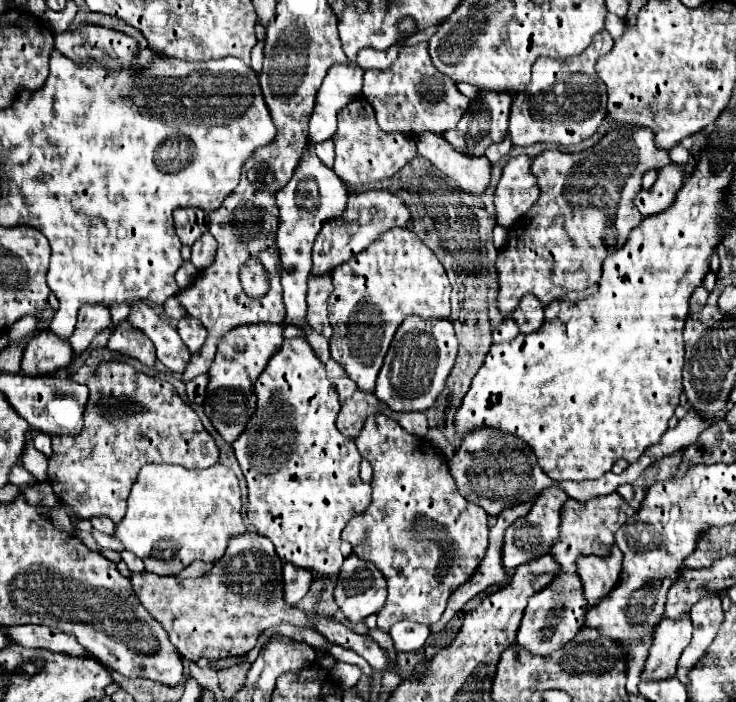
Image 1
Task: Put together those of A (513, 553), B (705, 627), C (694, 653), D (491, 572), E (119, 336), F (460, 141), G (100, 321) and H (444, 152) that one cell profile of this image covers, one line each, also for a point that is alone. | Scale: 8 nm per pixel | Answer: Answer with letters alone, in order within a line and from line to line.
A
B C
D
E
F
G
H

